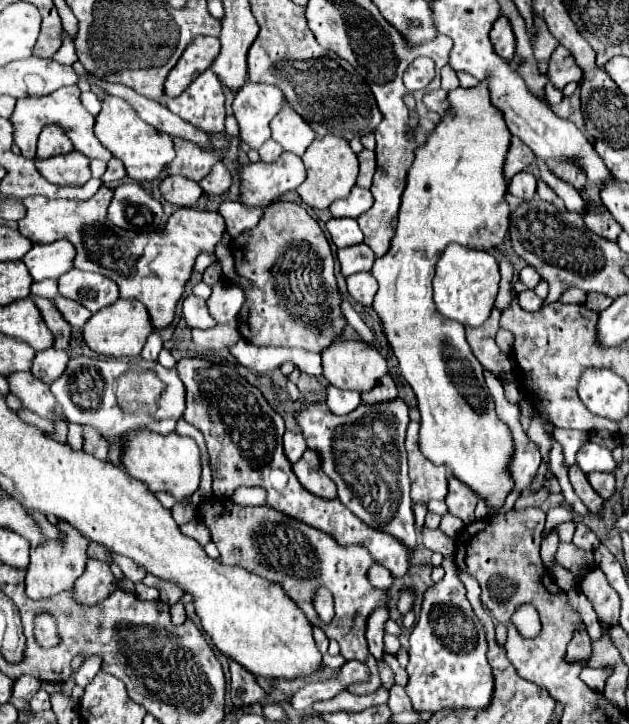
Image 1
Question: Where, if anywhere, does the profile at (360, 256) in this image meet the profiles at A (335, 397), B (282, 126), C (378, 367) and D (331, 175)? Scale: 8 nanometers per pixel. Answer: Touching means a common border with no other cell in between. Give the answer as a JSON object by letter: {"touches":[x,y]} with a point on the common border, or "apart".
{"A":"apart","B":"apart","C":"apart","D":"apart"}

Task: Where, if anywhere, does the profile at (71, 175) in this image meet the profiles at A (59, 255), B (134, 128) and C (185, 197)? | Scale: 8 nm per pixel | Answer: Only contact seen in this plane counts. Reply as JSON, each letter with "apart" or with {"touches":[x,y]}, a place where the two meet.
{"A":"apart","B":"apart","C":"apart"}

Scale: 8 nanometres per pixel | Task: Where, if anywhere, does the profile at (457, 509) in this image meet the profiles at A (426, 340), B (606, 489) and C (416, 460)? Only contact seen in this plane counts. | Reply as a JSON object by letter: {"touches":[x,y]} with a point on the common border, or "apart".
{"A":{"touches":[465,484]},"B":"apart","C":{"touches":[446,487]}}

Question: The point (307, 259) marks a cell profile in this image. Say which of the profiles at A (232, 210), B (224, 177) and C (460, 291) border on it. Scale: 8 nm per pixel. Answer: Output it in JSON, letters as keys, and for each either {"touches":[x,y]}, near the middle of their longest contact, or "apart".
{"A":{"touches":[250,228]},"B":"apart","C":"apart"}

